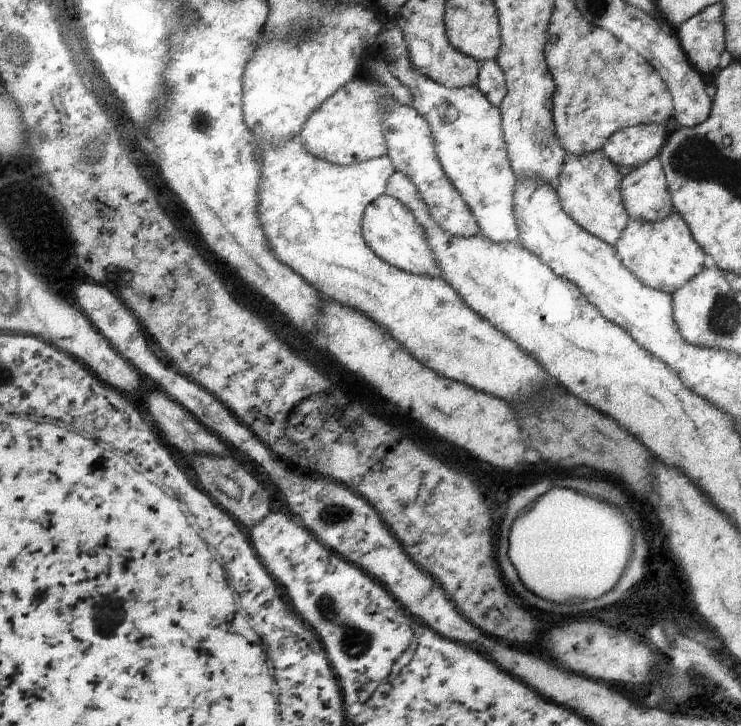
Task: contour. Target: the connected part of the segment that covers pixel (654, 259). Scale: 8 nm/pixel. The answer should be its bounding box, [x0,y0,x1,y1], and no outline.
[615,212,706,294]

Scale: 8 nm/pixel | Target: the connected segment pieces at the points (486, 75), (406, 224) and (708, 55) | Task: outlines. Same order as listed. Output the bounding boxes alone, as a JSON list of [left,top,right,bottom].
[[475,59,507,107],[361,194,441,277],[674,1,725,74]]

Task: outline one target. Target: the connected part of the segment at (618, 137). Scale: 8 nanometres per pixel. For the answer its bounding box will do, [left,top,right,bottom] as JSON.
[602,125,669,168]

